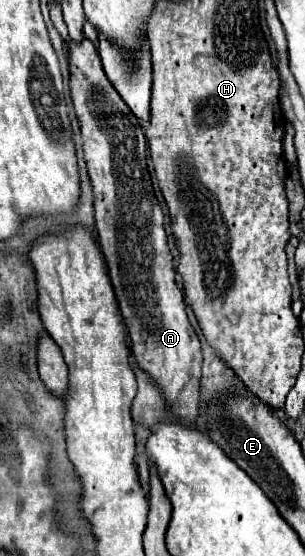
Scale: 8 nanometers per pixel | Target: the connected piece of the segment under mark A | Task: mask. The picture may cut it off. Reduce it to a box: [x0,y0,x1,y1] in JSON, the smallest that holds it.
[69,38,201,424]

